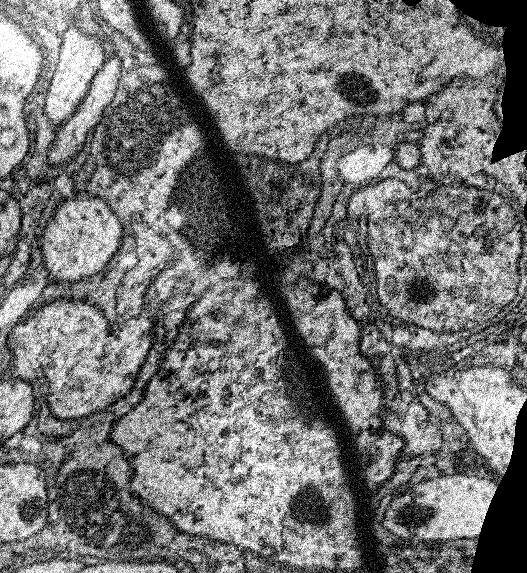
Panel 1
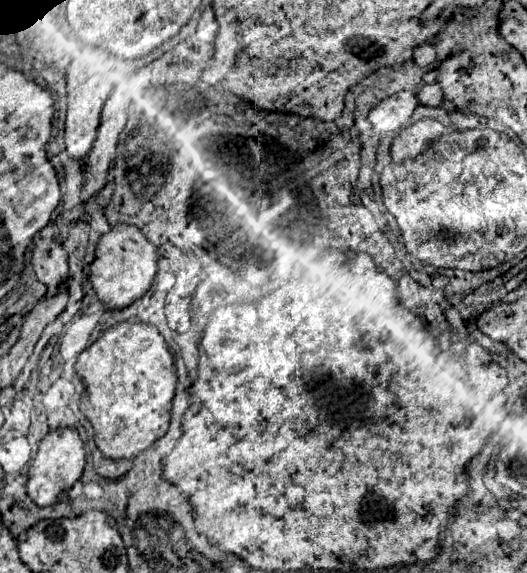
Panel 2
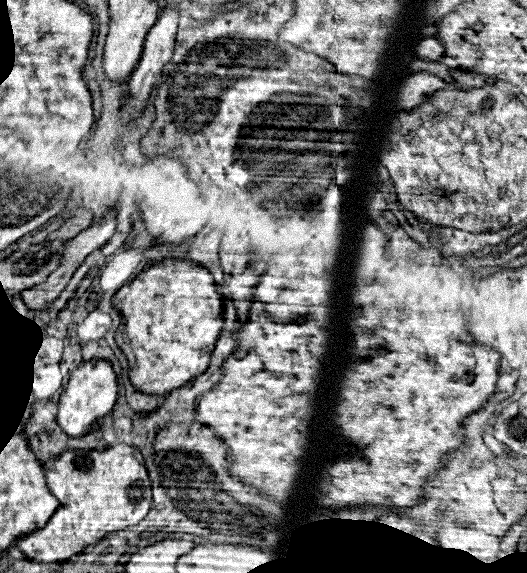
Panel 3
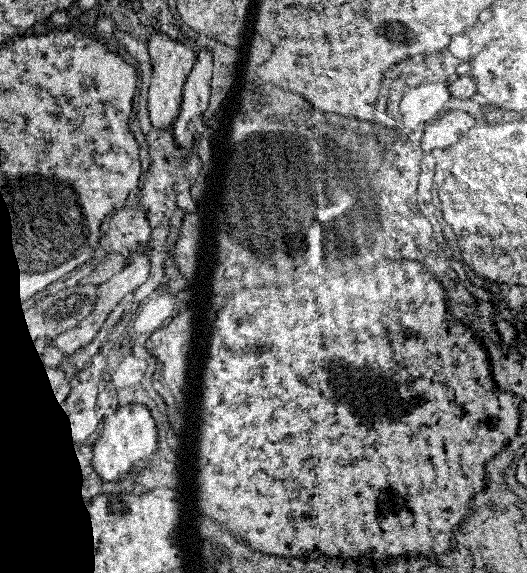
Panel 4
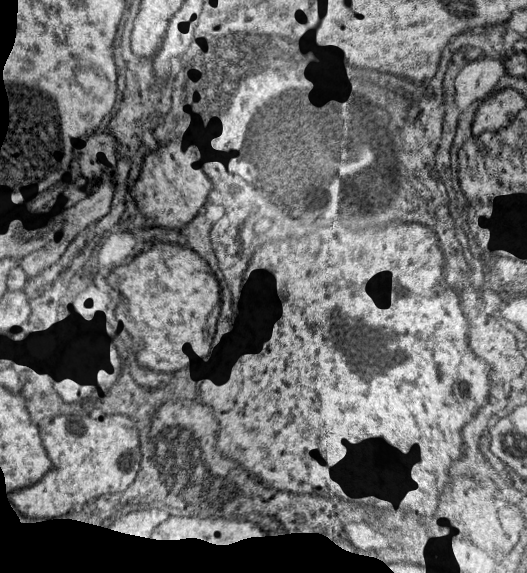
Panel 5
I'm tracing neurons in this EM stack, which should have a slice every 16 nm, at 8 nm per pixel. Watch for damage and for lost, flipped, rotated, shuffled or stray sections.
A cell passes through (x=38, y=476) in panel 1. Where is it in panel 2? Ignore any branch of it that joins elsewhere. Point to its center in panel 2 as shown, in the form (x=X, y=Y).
(x=71, y=561)

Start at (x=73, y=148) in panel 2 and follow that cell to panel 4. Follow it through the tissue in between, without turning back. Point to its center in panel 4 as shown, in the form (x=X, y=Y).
(x=171, y=61)

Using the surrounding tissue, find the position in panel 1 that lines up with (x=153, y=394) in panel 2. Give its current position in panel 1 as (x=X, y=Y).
(x=122, y=357)

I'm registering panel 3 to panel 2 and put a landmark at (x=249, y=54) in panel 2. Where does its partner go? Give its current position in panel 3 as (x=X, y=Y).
(x=335, y=17)

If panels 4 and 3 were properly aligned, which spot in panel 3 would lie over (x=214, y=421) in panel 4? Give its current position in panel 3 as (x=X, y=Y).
(x=255, y=387)

